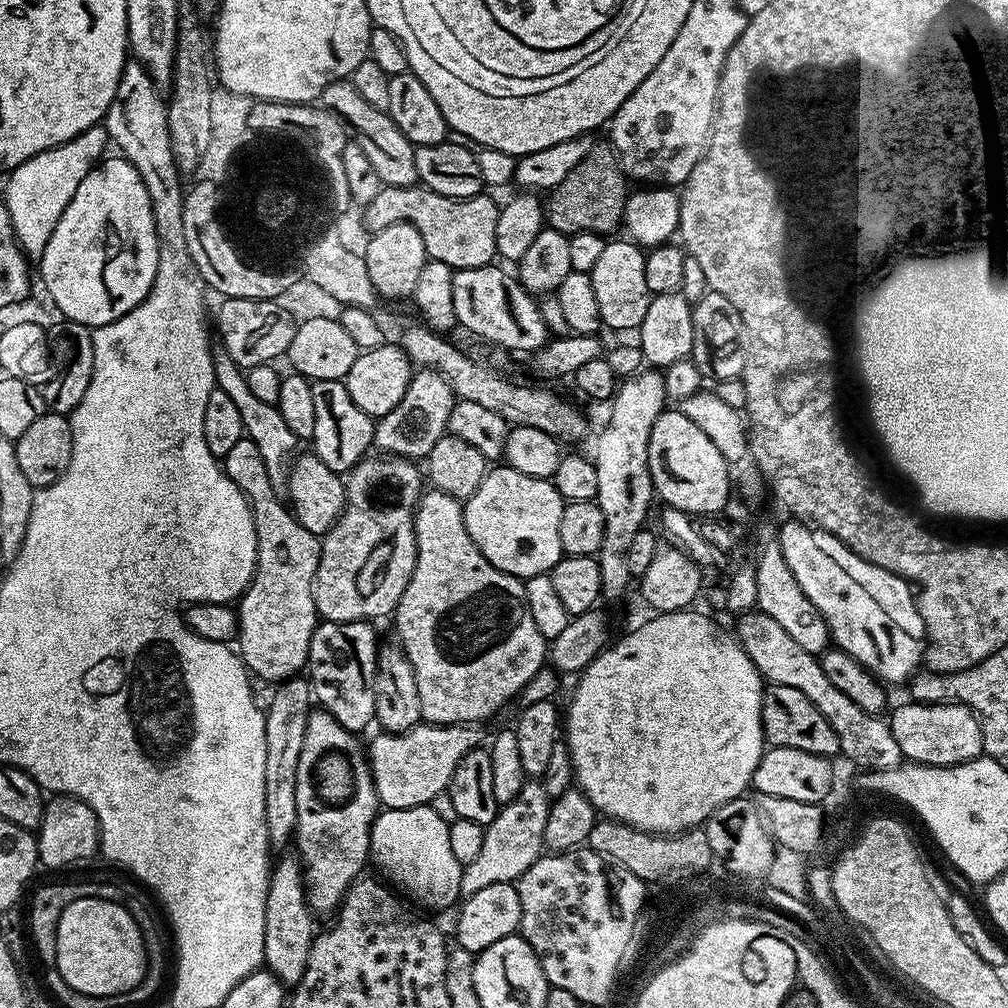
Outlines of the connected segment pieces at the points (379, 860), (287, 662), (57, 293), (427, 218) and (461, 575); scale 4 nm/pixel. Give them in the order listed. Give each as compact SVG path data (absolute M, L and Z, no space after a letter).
M431 805L422 807L389 808L377 813L371 826L371 850L369 857L377 868L390 880L393 887L401 893L406 892L417 905L440 910L453 906L459 901L461 890L461 874L463 865L451 849L449 825L438 817Z
M250 439L239 440L230 450L230 454L222 457L224 473L242 490L254 518L256 531L256 573L243 596L238 601L239 635L238 655L245 668L253 677L261 676L271 682L291 680L308 663L310 638L318 623L316 599L312 589L316 582L316 571L320 561L321 537L310 534L306 526L302 526L292 515L292 509L283 499L279 500L278 490L270 482L270 474L266 474L266 462L262 462L262 453Z
M119 154L113 156L113 160L97 163L86 178L82 178L78 190L74 190L74 198L58 218L58 226L54 226L54 234L50 234L46 242L46 250L38 258L44 288L56 303L57 310L61 312L59 315L86 324L91 329L114 322L122 318L122 314L134 310L134 306L142 304L154 282L160 261L160 238L156 234L146 186L129 160Z
M419 183L410 186L384 186L374 197L374 202L363 205L364 224L369 233L386 230L386 226L394 224L409 224L422 234L422 242L426 245L428 259L446 262L451 268L487 268L497 259L496 239L498 238L498 214L501 205L495 204L488 194L471 196L468 200L459 200L438 194L434 190L425 188Z
M425 491L420 497L420 503L416 505L414 530L416 531L416 569L394 613L397 632L395 635L406 650L406 658L410 658L410 666L414 668L414 679L418 681L418 699L422 702L424 720L430 724L480 724L490 719L499 708L506 707L511 700L513 703L519 697L522 686L526 686L526 682L530 682L530 678L534 678L534 674L538 674L538 670L545 667L550 647L549 641L545 640L538 626L534 626L534 617L530 615L530 606L526 602L524 580L495 568L470 538L466 530L461 501L455 500L445 492Z

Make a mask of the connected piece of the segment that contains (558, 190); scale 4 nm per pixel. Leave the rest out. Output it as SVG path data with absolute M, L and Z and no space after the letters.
M606 142L604 144L593 143L586 157L582 158L582 161L578 162L577 166L570 170L570 173L566 174L566 178L559 183L559 186L551 189L550 198L545 203L547 225L567 236L573 236L578 232L596 232L603 236L610 234L608 232L616 226L619 227L623 221L624 207L630 195L630 188L627 188L626 182L628 183L628 180L615 149Z

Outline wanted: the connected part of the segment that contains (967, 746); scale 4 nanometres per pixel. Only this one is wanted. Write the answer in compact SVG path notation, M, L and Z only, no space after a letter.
M907 702L891 709L890 723L901 757L914 764L950 766L975 760L984 751L980 720L965 704L917 704Z

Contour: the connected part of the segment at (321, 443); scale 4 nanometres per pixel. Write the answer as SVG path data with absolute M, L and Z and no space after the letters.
M318 380L312 385L314 394L314 434L310 444L314 446L314 455L322 458L330 470L346 474L355 464L369 455L374 444L374 420L367 416L358 406L354 406L354 398L350 398L350 390L344 385L343 380Z

